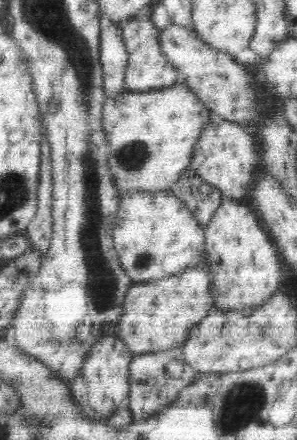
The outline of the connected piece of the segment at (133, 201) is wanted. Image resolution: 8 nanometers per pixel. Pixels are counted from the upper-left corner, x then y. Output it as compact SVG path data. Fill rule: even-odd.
M168 191L123 194L113 229L113 244L121 268L134 281L152 281L180 275L204 257L205 229L186 207Z

